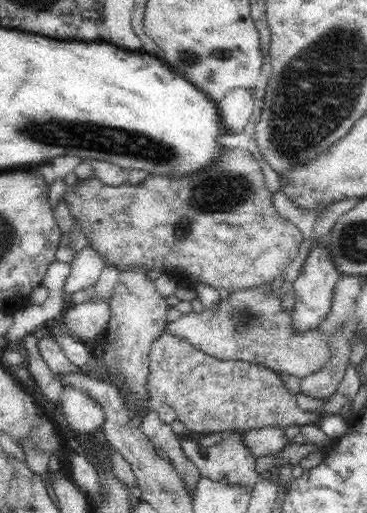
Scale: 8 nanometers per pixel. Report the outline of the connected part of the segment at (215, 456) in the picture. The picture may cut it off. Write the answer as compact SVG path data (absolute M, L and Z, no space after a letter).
M230 433L226 436L223 443L208 448L200 448L196 440L181 440L181 450L197 466L201 476L221 483L254 487L259 475L253 466L253 454L242 445L242 433Z

